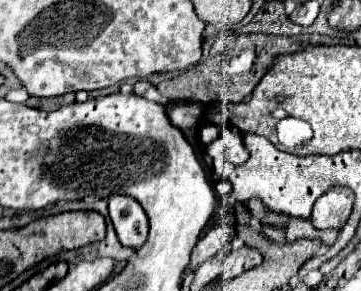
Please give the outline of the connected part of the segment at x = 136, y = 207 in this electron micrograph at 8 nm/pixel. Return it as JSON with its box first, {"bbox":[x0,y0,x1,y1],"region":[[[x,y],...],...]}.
{"bbox":[108,194,148,248],"region":[[[114,194],[108,210],[118,240],[128,248],[140,248],[148,238],[148,218],[140,202],[124,194]]]}

